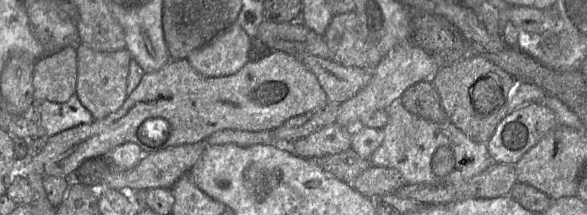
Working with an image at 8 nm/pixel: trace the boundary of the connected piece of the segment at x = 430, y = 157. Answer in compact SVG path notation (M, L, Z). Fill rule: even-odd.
M401 100L387 108L388 122L381 145L370 157L371 166L396 169L405 185L460 184L480 174L492 163L486 143L473 141L450 121L435 123L407 111Z

